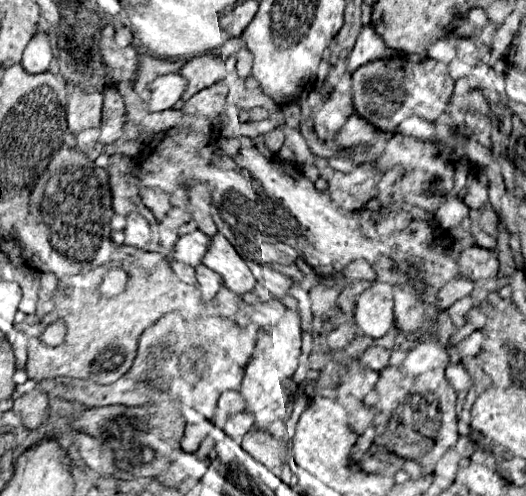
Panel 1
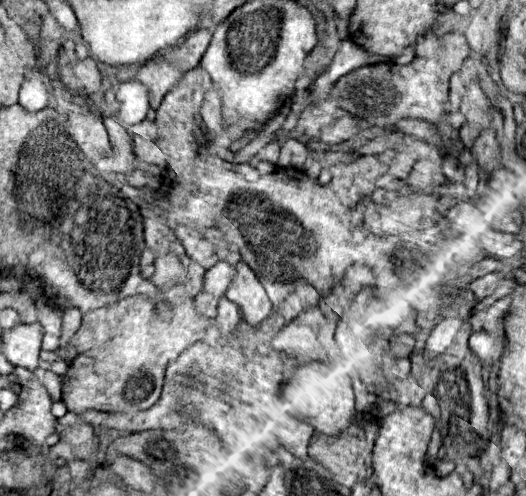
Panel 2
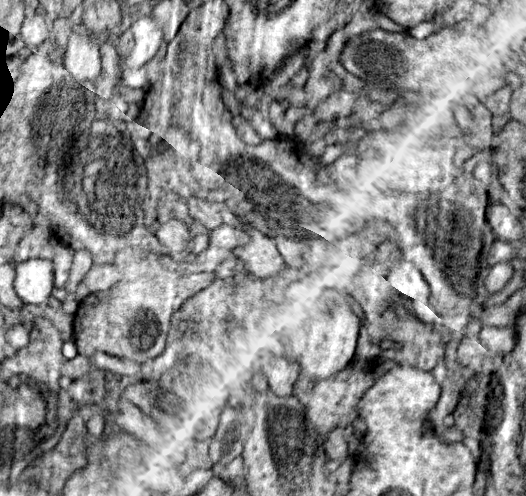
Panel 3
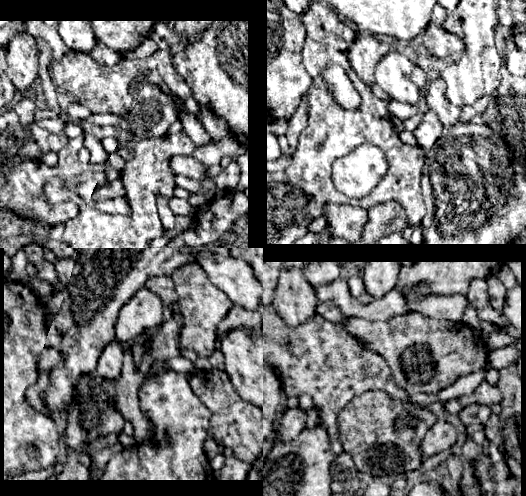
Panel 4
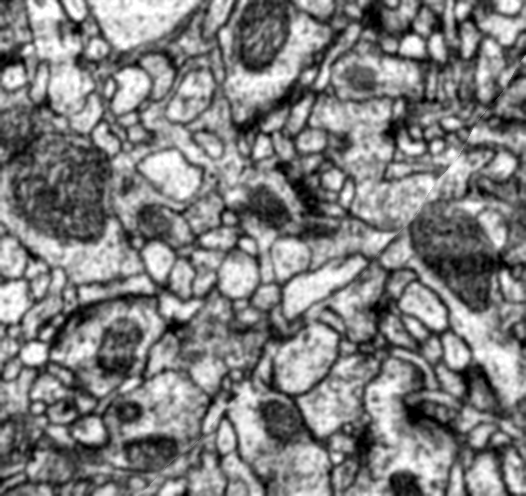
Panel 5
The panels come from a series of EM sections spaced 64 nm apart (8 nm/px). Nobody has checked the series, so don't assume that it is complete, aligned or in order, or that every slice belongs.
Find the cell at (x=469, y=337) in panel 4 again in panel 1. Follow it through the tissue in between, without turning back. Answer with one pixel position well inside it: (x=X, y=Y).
(x=100, y=344)

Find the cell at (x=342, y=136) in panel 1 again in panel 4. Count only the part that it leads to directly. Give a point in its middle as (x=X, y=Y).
(x=187, y=167)

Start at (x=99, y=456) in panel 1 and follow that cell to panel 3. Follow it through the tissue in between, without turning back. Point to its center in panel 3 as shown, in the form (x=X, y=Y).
(x=133, y=420)

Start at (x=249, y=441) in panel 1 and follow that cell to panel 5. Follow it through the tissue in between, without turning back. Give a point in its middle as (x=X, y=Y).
(x=338, y=400)

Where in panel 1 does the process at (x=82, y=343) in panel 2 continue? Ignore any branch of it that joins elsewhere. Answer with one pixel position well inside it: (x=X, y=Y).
(x=47, y=305)

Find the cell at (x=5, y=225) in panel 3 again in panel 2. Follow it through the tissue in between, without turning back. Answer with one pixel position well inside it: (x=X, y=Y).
(x=26, y=308)

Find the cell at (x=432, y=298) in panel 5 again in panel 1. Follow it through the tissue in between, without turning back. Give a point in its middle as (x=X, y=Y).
(x=374, y=312)

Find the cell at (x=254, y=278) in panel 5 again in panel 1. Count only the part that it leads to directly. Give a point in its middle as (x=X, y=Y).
(x=226, y=262)

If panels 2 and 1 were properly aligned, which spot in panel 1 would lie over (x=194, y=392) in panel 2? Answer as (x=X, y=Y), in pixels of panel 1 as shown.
(x=167, y=364)

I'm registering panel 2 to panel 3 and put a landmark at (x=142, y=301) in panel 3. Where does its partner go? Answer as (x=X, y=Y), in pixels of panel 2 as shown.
(x=136, y=357)

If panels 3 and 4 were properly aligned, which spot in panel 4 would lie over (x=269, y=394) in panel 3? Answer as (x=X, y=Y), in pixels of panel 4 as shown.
(x=299, y=442)

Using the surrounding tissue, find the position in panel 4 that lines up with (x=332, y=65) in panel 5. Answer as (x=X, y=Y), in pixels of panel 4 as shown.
(x=172, y=101)

